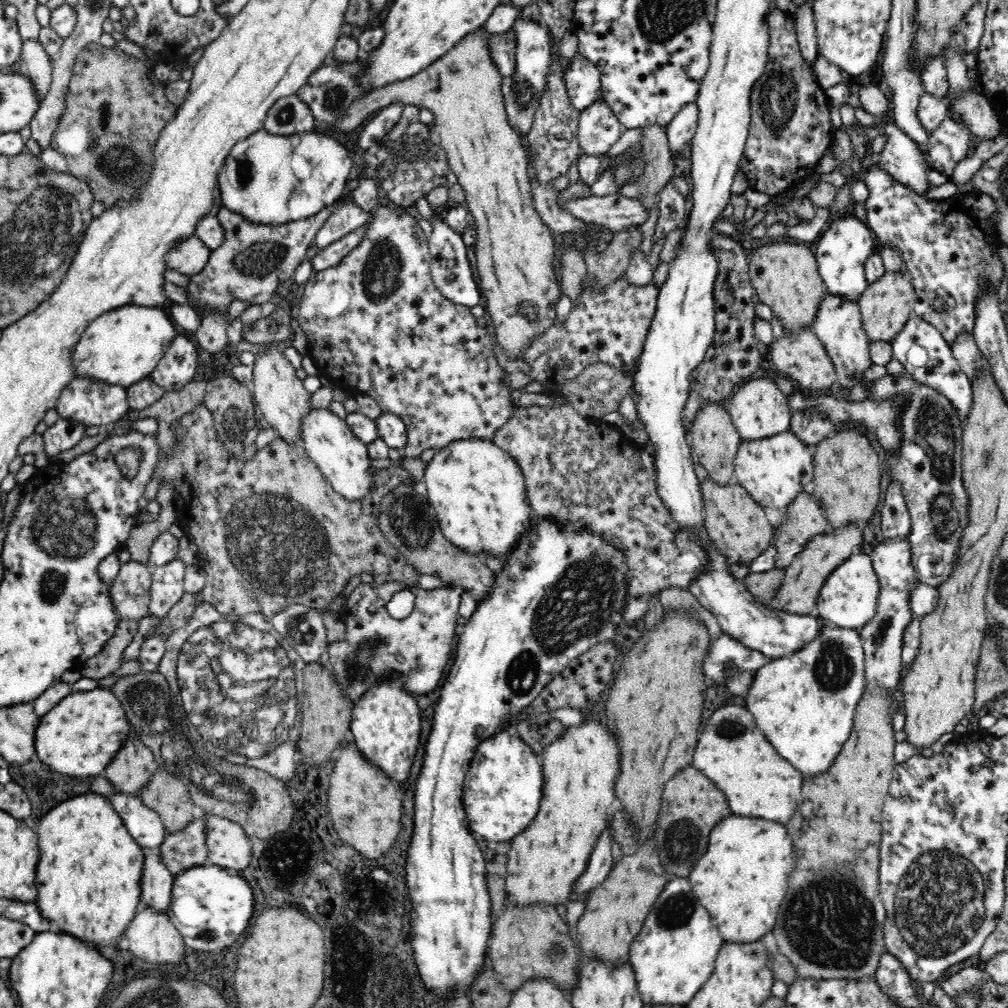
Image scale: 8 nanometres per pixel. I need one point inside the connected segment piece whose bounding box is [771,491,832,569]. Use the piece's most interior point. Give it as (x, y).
(803, 518)

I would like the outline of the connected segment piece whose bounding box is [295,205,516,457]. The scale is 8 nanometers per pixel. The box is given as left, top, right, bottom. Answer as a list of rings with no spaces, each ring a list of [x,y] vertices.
[[[379,206],[375,210],[377,215],[368,222],[368,234],[356,246],[343,262],[332,265],[330,268],[319,270],[309,276],[302,297],[298,302],[298,314],[295,316],[299,329],[307,340],[306,354],[313,360],[317,368],[317,375],[326,378],[334,388],[351,390],[354,395],[364,394],[372,397],[380,406],[384,413],[395,414],[402,419],[407,430],[407,439],[403,451],[405,457],[421,456],[422,450],[426,448],[442,448],[448,443],[465,438],[483,438],[491,440],[495,430],[502,426],[514,412],[516,405],[510,401],[508,384],[502,385],[500,378],[504,376],[508,380],[508,374],[504,372],[492,352],[492,341],[487,335],[485,327],[480,327],[476,318],[467,306],[454,304],[434,286],[431,277],[432,258],[429,252],[429,244],[426,234],[418,227],[418,223],[412,219],[413,212],[409,209],[392,210],[388,207]]]

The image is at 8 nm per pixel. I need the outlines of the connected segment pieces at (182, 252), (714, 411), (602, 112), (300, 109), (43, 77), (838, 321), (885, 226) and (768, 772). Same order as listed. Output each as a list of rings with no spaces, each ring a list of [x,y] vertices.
[[[196,235],[184,240],[174,249],[168,258],[168,268],[173,268],[189,277],[200,274],[200,271],[204,270],[213,252]]]
[[[706,401],[696,413],[688,429],[696,461],[704,465],[713,482],[721,485],[728,484],[734,472],[734,458],[736,458],[741,436],[726,407],[714,401]]]
[[[599,101],[596,106],[590,106],[587,110],[581,112],[576,131],[578,138],[578,148],[581,154],[585,156],[600,156],[612,148],[618,138],[620,138],[620,123],[614,121],[613,114],[603,102]]]
[[[296,94],[280,98],[267,113],[262,129],[276,136],[312,133],[314,116]]]
[[[32,38],[23,40],[21,59],[20,72],[27,75],[27,80],[31,82],[32,94],[35,94],[37,102],[42,104],[52,88],[52,58],[46,53],[39,38]]]
[[[825,291],[821,298],[819,309],[811,322],[813,331],[826,347],[828,355],[832,359],[837,374],[838,383],[842,388],[849,388],[856,382],[866,383],[861,378],[862,371],[871,363],[868,350],[868,333],[864,330],[862,313],[860,313],[859,301],[848,297],[836,296]]]
[[[875,165],[869,166],[864,182],[869,188],[866,200],[866,222],[873,236],[880,245],[888,245],[901,254],[906,271],[912,277],[912,285],[916,293],[913,306],[914,314],[921,316],[926,322],[936,326],[942,338],[950,344],[958,333],[973,330],[973,298],[980,279],[990,279],[994,287],[1002,278],[1002,265],[992,248],[999,240],[991,226],[991,214],[995,209],[992,199],[978,190],[968,194],[957,194],[949,200],[926,203],[926,194],[914,194],[909,188],[896,182],[889,174],[882,172]]]
[[[743,705],[718,708],[708,719],[694,752],[694,766],[718,784],[732,813],[786,824],[798,815],[802,798],[802,774],[784,762],[776,747],[764,738],[753,714]]]

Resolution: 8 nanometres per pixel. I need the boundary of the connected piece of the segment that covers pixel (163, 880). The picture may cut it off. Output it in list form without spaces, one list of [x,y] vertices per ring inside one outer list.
[[[148,852],[144,857],[140,902],[165,913],[170,905],[173,880],[174,875],[170,873],[166,862],[162,861],[162,855]]]

